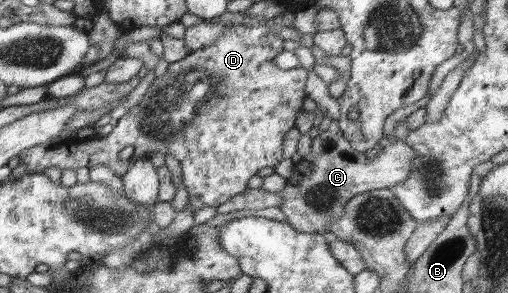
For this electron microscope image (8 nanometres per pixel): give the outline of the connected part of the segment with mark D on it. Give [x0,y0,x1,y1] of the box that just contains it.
[19,20,307,212]

